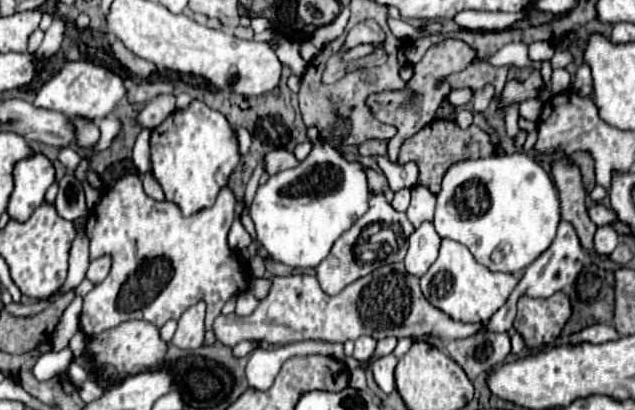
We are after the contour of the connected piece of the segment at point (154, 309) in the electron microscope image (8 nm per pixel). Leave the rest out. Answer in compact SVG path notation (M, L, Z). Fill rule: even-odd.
M138 175L122 177L102 195L86 221L89 259L110 255L112 269L108 277L84 297L80 317L82 333L92 337L132 319L144 319L162 327L168 319L178 319L196 299L206 299L203 345L212 345L212 325L222 305L248 287L244 263L228 249L226 241L234 221L234 207L236 199L232 191L224 187L212 207L184 217L174 203L150 199Z

